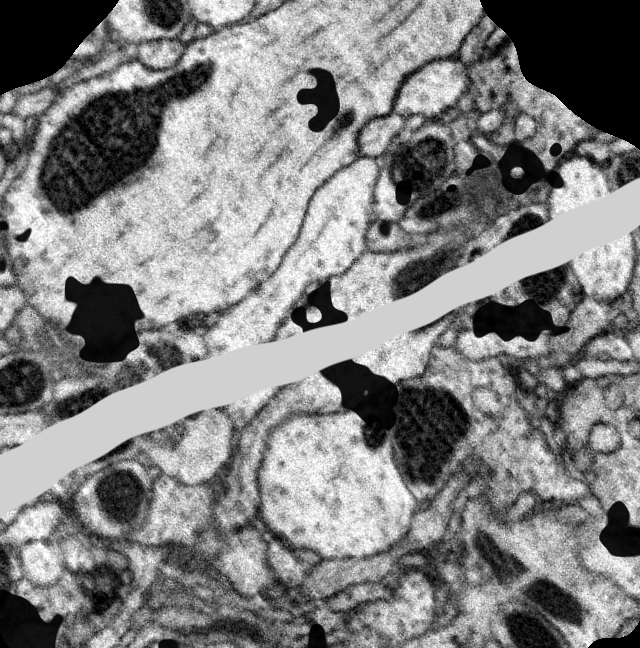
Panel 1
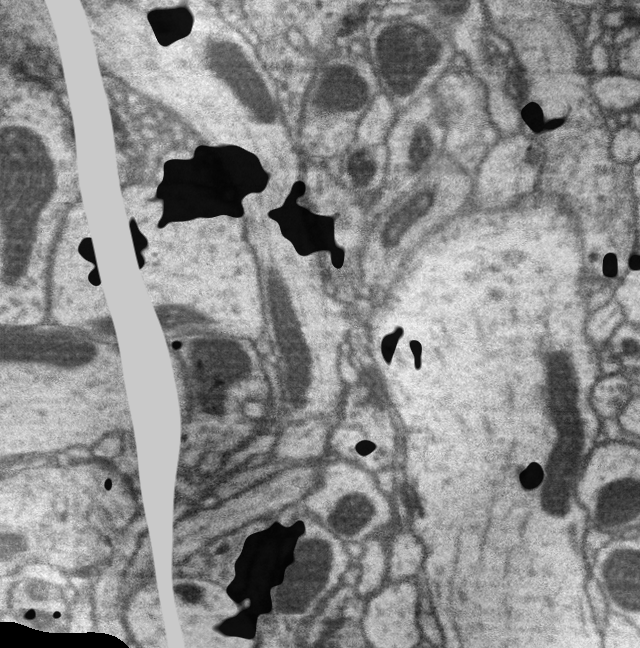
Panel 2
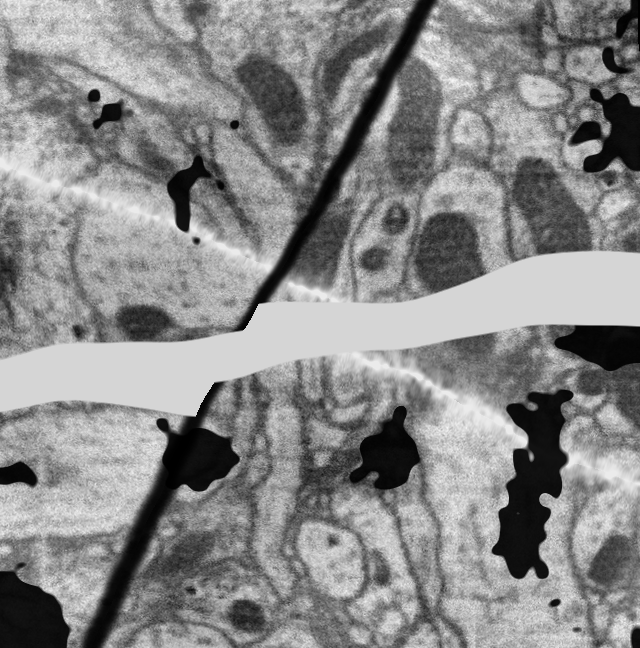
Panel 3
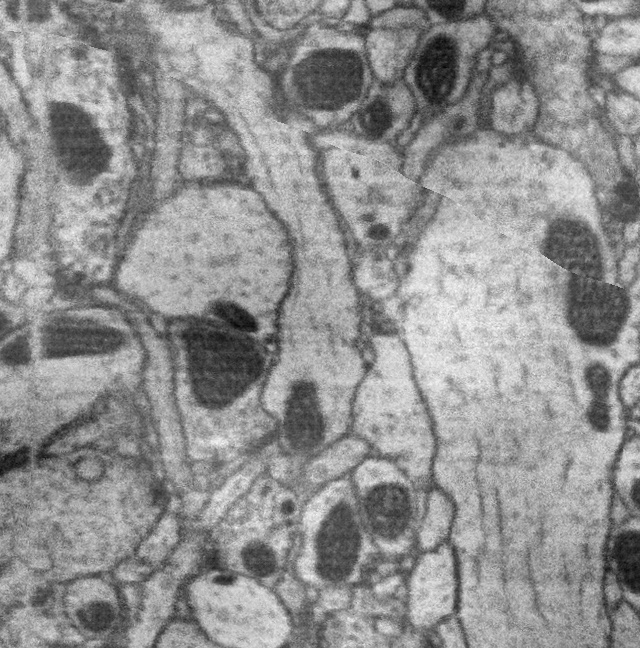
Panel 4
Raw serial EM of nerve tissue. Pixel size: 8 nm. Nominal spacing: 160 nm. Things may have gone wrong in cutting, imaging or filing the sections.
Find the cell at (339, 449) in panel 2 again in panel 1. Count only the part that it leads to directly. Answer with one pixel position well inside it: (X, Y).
(332, 238)

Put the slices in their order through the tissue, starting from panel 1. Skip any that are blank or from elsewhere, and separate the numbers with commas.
1, 4, 2, 3

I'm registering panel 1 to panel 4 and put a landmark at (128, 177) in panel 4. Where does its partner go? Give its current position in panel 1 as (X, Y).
(332, 613)

